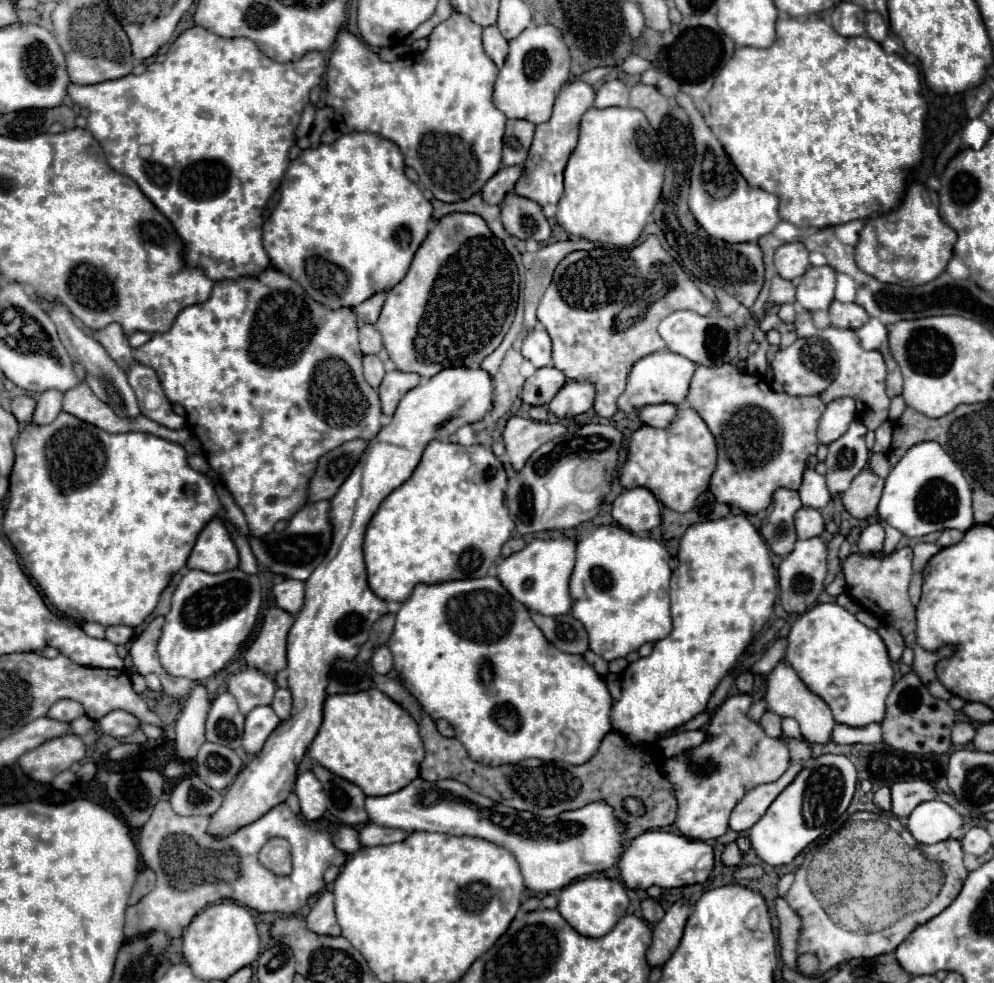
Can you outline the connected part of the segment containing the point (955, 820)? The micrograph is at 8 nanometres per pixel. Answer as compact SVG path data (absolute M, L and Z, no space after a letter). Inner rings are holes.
M932 799L932 801L920 803L912 811L906 827L910 829L912 837L918 843L938 843L960 833L960 829L968 823L972 823L970 817L964 817L950 805L938 799Z

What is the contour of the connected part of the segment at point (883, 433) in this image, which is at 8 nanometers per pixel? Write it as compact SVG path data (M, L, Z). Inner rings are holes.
M884 421L878 429L876 429L876 445L874 445L874 453L876 451L882 451L886 453L888 447L890 447L890 439L892 439L892 423L890 421Z

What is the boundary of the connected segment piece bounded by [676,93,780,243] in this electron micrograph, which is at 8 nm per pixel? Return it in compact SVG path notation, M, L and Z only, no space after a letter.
M684 93L676 95L676 101L680 103L680 107L684 107L684 111L688 111L688 117L692 119L692 137L694 137L694 167L692 167L692 175L690 175L690 197L688 197L688 205L692 215L696 217L696 221L700 223L700 227L704 227L704 231L708 231L708 235L722 239L726 243L746 243L746 241L758 241L762 235L772 233L772 229L778 225L780 217L778 217L778 197L772 193L766 193L764 189L754 189L746 183L746 179L738 173L738 169L732 165L730 157L726 155L722 143L716 139L716 135L712 133L712 129L704 123L704 117L700 115L700 111L694 107L692 99Z

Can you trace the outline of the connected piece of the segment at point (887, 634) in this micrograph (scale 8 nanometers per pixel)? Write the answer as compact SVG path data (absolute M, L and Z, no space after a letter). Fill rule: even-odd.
M880 627L878 629L878 635L886 643L886 649L888 649L890 659L892 661L898 661L902 657L902 651L904 651L904 639L902 639L902 635L896 629L892 629L892 627Z

